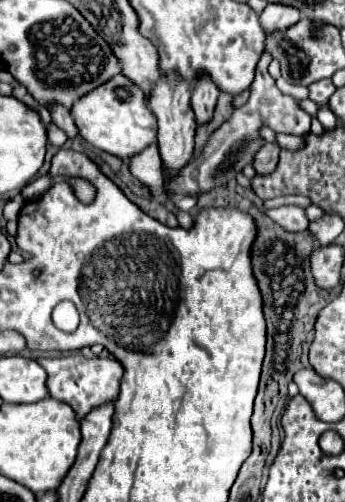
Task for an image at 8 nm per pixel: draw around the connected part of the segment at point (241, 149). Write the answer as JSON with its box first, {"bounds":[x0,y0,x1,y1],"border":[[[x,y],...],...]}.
{"bounds":[163,52,311,198],"border":[[[263,52],[257,72],[255,72],[255,82],[251,84],[251,98],[243,108],[237,108],[207,140],[207,144],[201,150],[201,156],[189,160],[187,166],[179,170],[175,176],[165,176],[163,174],[163,188],[169,198],[173,196],[199,196],[201,192],[211,192],[217,188],[223,188],[229,184],[229,180],[235,180],[237,174],[253,162],[255,154],[263,146],[261,138],[261,128],[267,126],[275,132],[285,132],[285,134],[307,134],[311,128],[311,114],[307,114],[299,102],[293,96],[283,94],[273,78],[267,78],[267,66],[273,60],[269,52]]]}

